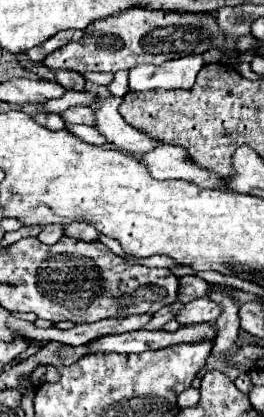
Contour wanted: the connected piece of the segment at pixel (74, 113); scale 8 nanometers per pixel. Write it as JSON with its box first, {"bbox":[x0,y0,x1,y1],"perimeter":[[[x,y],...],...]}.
{"bbox":[62,107,96,125],"perimeter":[[[70,107],[62,113],[62,119],[66,123],[82,123],[82,125],[94,125],[96,117],[94,117],[94,109],[92,107]]]}

